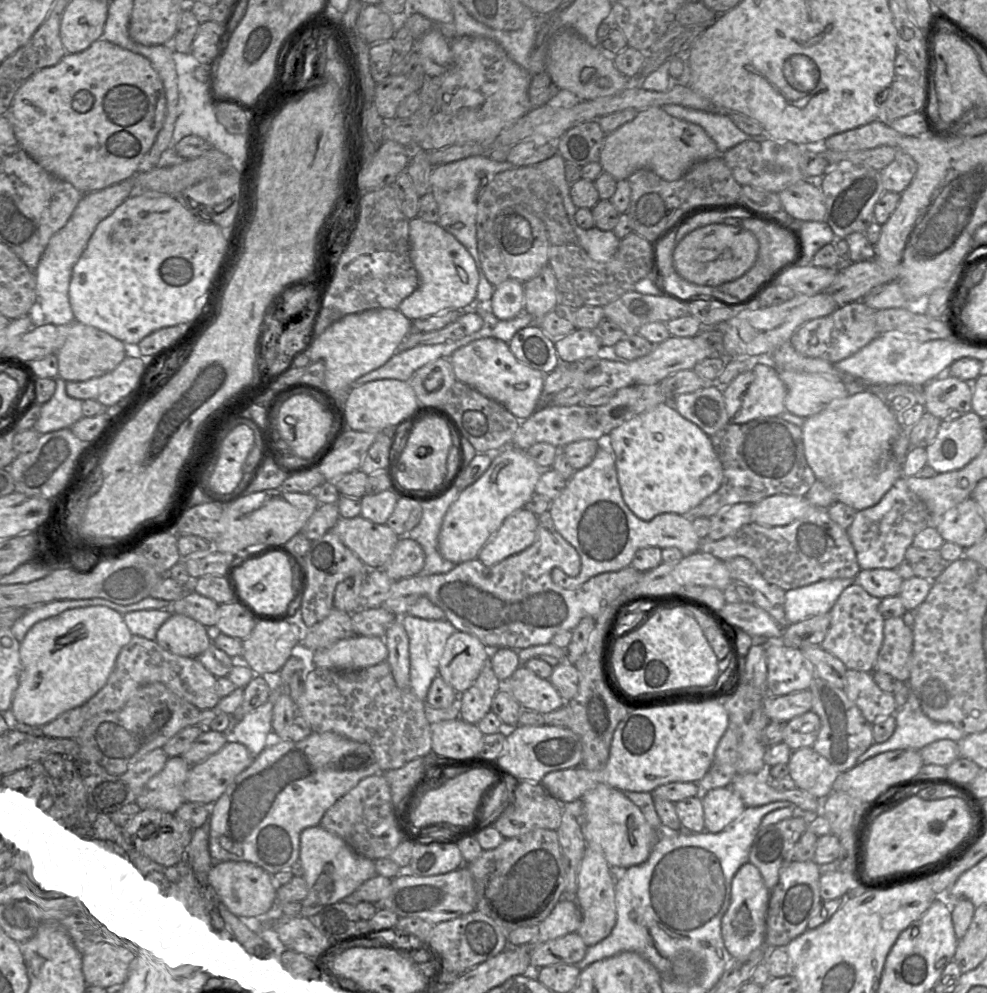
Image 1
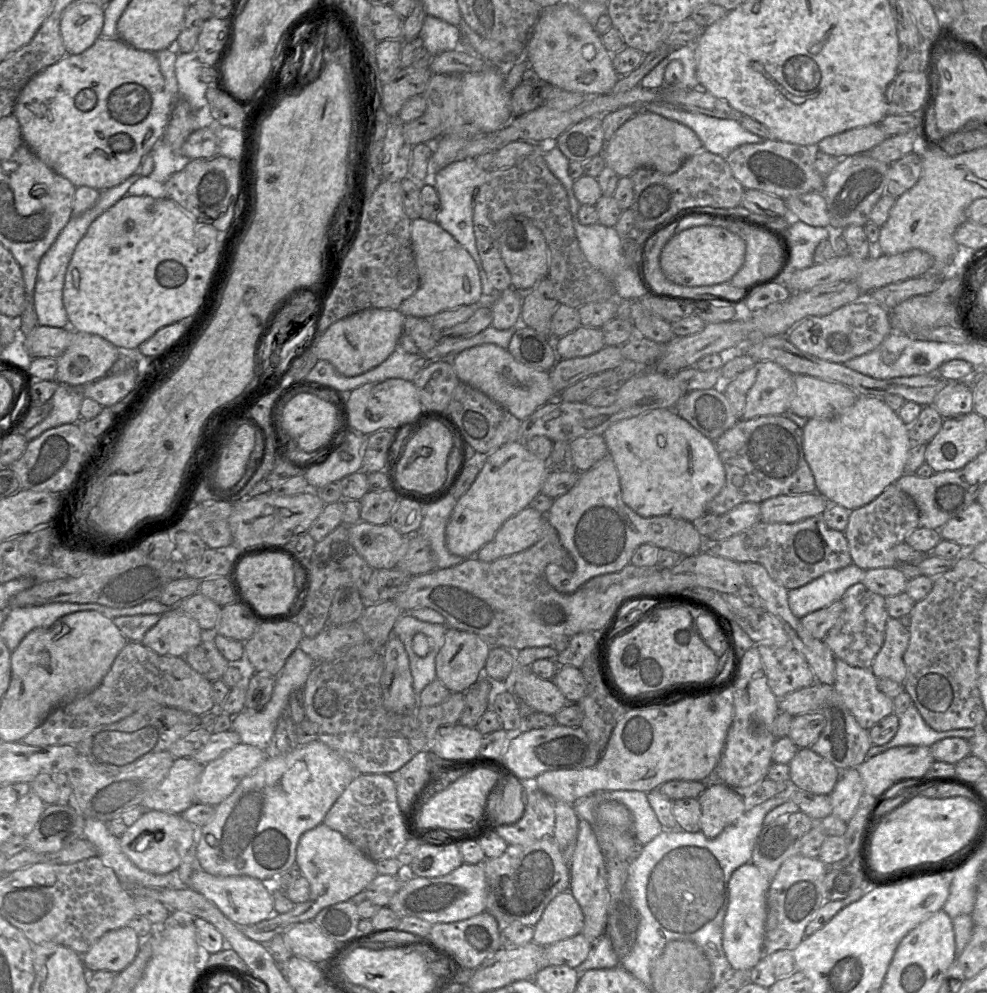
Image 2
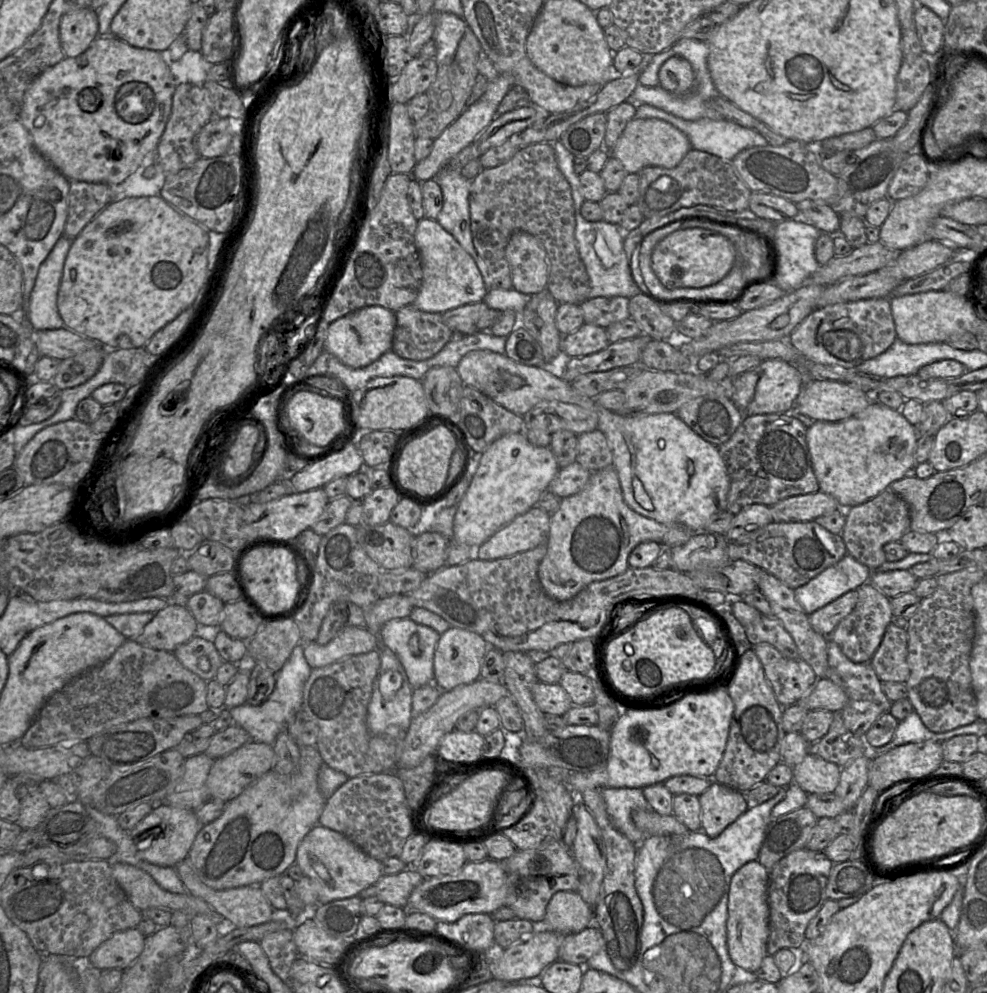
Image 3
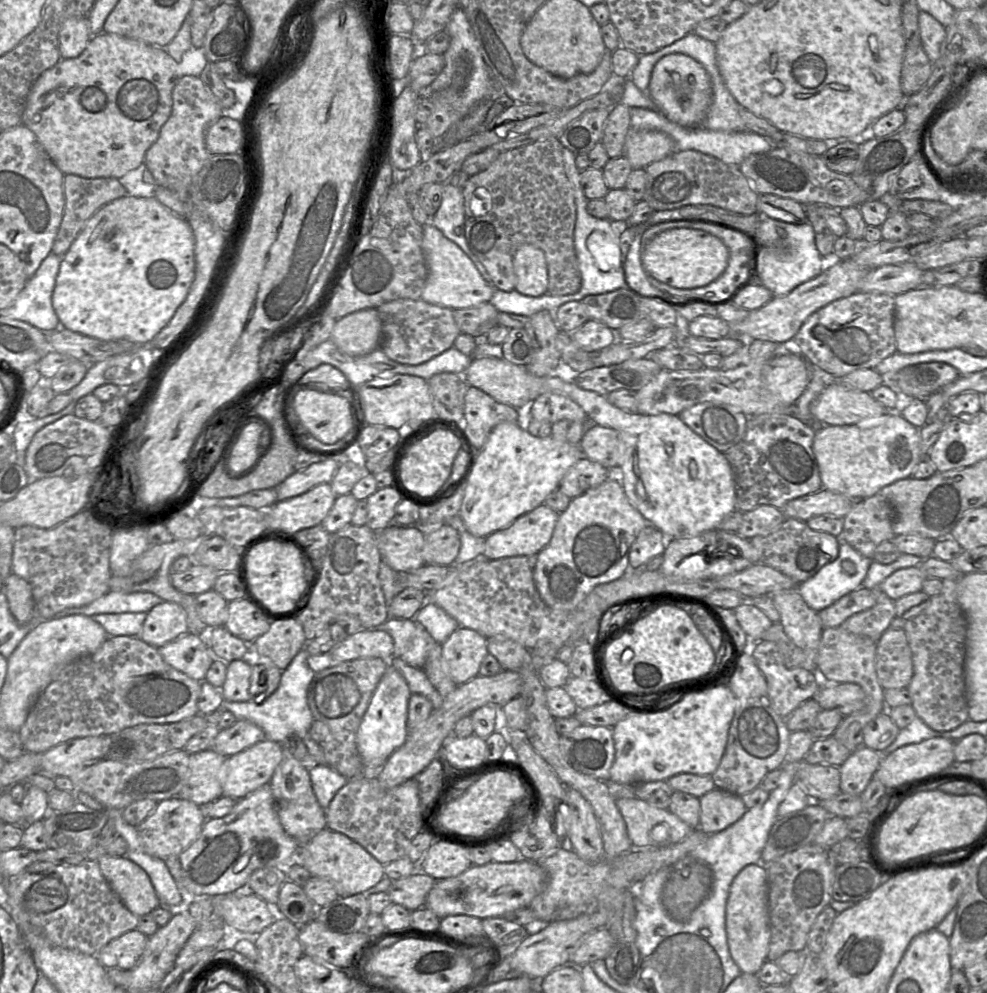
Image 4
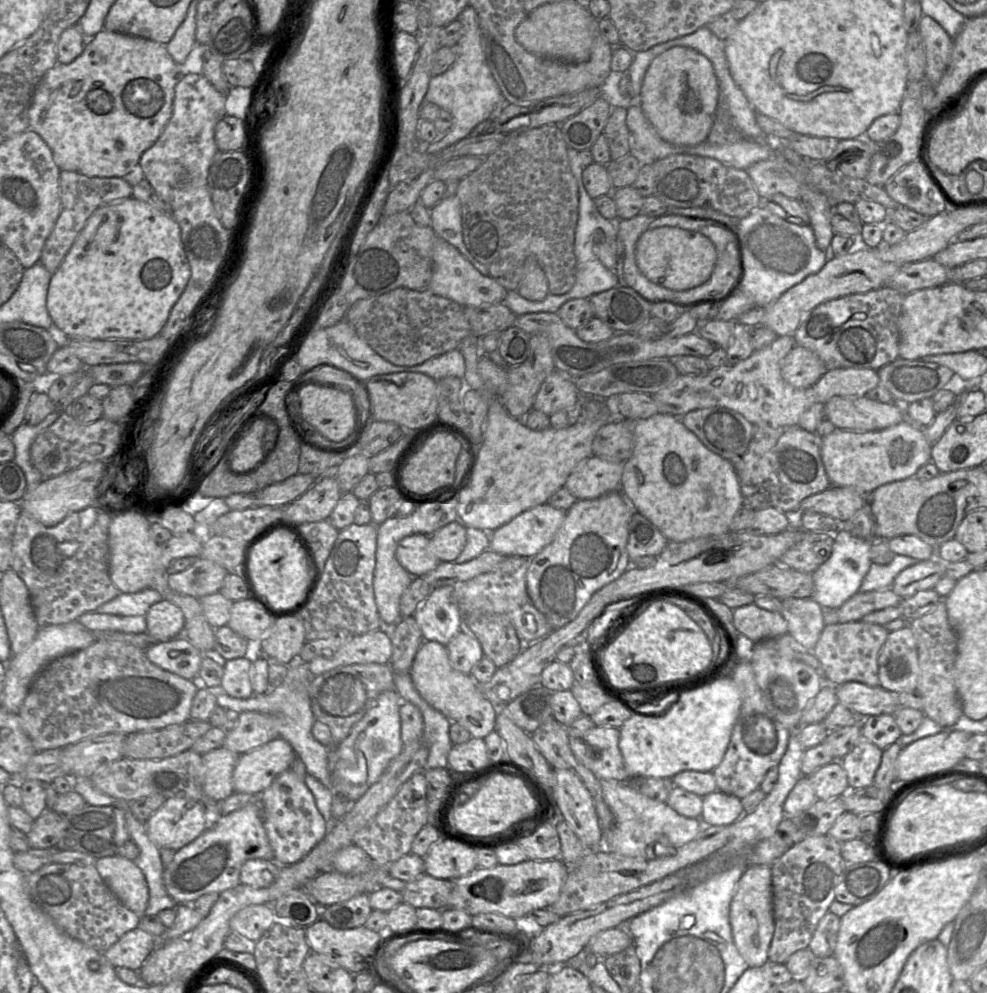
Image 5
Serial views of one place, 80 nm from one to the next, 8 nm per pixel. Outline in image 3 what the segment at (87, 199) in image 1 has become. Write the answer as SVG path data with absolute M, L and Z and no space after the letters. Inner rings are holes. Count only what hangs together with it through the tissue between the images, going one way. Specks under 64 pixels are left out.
M61 236L39 267L27 315L35 330L67 328L58 312L57 296L72 240Z

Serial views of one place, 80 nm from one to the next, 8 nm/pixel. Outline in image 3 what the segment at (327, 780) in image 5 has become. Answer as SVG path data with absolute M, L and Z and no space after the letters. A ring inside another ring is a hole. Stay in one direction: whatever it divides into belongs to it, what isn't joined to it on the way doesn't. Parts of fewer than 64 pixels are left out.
M303 642L295 646L283 667L276 673L275 688L269 698L258 706L248 703L229 709L233 724L245 729L251 741L273 746L278 734L287 728L292 716L302 709L304 686L310 677L312 668L304 656Z

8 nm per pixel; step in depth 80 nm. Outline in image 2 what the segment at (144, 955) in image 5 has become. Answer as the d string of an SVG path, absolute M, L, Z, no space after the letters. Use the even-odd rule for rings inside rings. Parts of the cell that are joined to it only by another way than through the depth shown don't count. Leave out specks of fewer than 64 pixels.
M128 925L108 931L95 942L88 952L81 955L82 962L88 972L104 970L118 974L132 963L142 941L143 939Z

